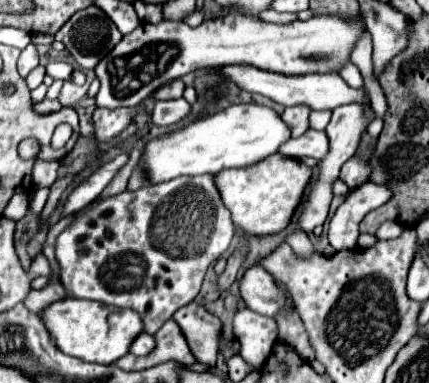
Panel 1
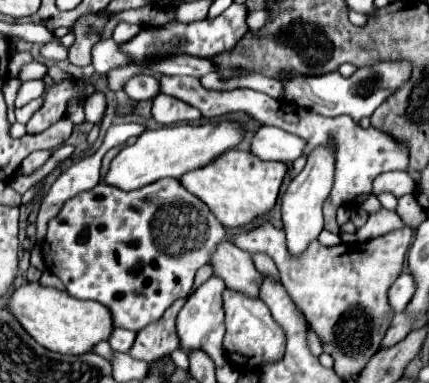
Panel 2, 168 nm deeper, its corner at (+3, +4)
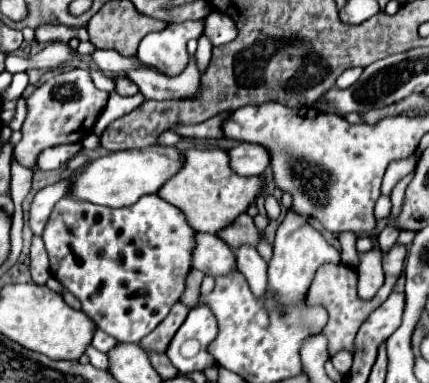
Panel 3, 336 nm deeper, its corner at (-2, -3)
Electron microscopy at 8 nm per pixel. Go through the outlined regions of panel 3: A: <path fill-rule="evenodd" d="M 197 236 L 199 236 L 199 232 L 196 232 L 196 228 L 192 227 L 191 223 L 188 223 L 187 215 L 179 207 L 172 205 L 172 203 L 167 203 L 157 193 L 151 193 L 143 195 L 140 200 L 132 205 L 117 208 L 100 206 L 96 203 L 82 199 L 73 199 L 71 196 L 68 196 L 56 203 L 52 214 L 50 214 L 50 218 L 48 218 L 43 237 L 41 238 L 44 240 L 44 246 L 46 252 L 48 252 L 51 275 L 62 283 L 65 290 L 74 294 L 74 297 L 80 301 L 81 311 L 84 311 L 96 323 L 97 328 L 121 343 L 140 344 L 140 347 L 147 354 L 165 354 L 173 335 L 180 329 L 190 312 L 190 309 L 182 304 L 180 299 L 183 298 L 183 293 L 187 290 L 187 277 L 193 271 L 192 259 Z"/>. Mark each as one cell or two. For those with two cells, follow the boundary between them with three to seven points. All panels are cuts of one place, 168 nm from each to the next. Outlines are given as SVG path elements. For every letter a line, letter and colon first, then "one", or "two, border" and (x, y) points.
A: two, border (179, 302), (169, 310), (166, 317), (146, 334), (139, 343)

